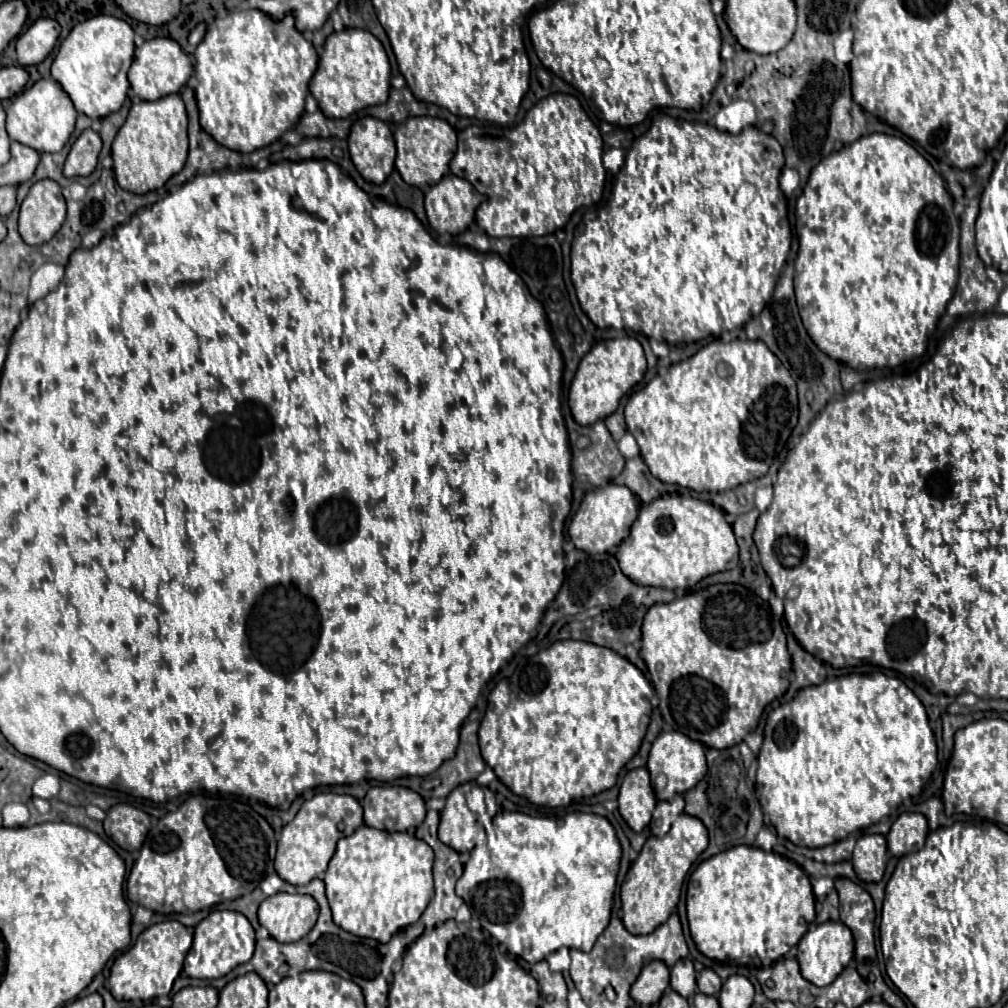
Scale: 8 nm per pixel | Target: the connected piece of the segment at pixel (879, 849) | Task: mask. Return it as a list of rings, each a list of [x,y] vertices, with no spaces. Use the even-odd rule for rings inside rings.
[[[862,835],[856,841],[852,853],[852,865],[858,879],[866,883],[878,883],[884,875],[886,859],[888,859],[888,849],[884,835]]]

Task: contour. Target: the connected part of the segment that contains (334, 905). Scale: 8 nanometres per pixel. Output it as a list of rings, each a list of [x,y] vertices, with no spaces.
[[[366,825],[358,827],[358,831],[354,831],[350,837],[338,841],[336,853],[326,869],[326,877],[324,877],[326,897],[332,909],[334,923],[356,937],[388,943],[394,933],[398,933],[408,925],[414,925],[424,913],[428,901],[432,899],[434,895],[432,865],[434,865],[434,851],[430,849],[428,843],[422,843],[414,835],[398,833],[398,831],[394,833],[378,831]]]

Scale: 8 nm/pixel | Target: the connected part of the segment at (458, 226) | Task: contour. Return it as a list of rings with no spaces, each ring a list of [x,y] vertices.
[[[456,175],[442,177],[426,195],[426,215],[434,233],[462,233],[472,221],[476,207],[484,201],[478,191]]]

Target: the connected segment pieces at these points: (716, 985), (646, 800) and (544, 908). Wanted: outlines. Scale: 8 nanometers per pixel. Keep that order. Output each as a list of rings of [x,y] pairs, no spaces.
[[[704,969],[700,975],[698,975],[698,989],[706,995],[718,995],[722,987],[722,981],[720,977],[712,971],[712,969]]]
[[[632,769],[626,773],[620,795],[618,795],[618,811],[628,827],[636,833],[646,829],[650,823],[652,811],[656,805],[656,797],[650,785],[650,775],[646,769]]]
[[[502,811],[494,817],[484,849],[470,851],[464,875],[456,883],[456,893],[470,907],[472,917],[484,931],[504,943],[512,955],[528,963],[538,963],[560,947],[590,951],[610,921],[620,853],[614,827],[600,815],[574,811],[560,819]]]

